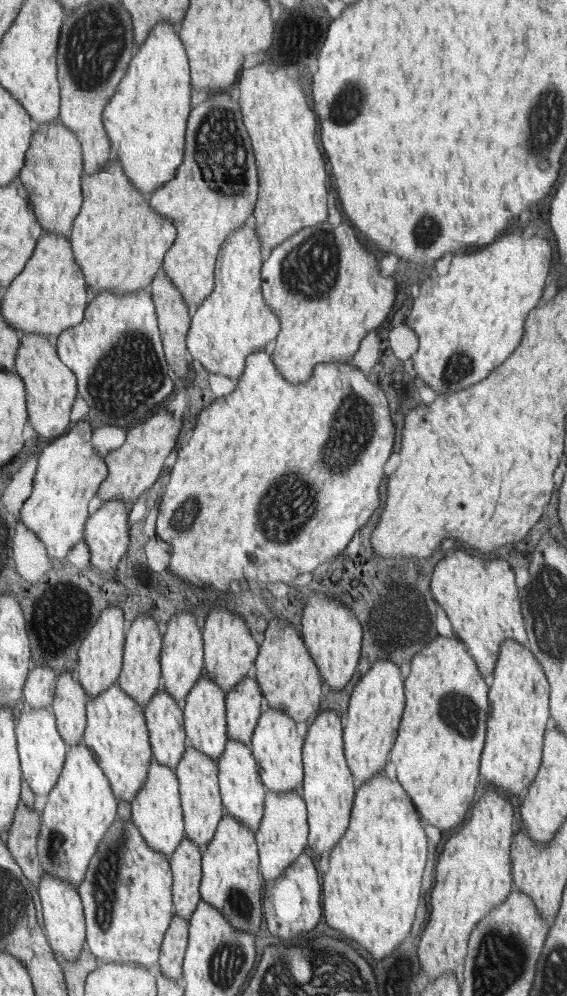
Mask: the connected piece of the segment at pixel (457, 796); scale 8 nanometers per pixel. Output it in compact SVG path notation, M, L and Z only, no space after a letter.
M440 635L414 655L404 684L406 708L391 754L397 779L412 797L421 819L441 831L452 830L462 824L468 808L474 802L476 784L480 778L480 754L488 731L488 712L491 711L488 706L488 686L484 684L481 671L476 668L477 664L474 664L475 660L470 655L463 642Z

